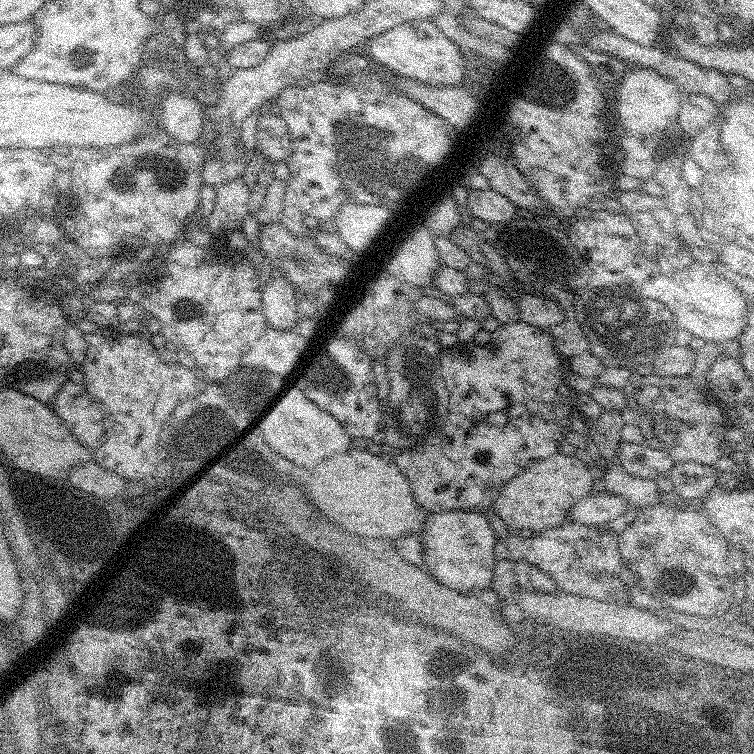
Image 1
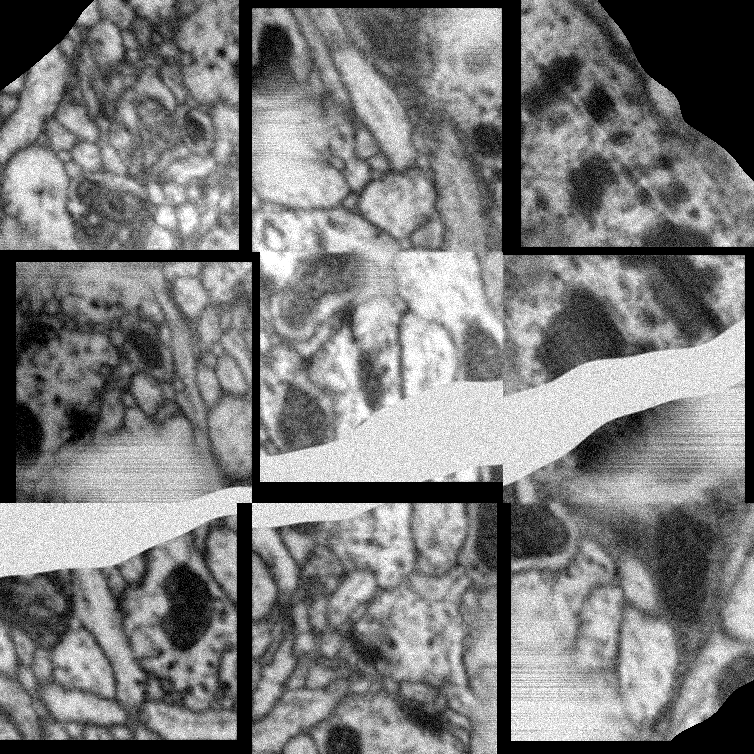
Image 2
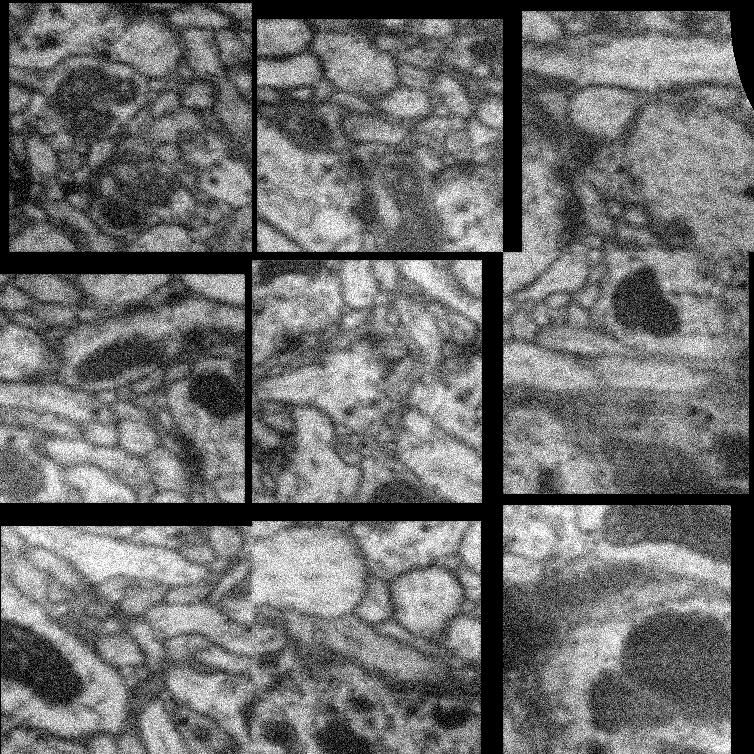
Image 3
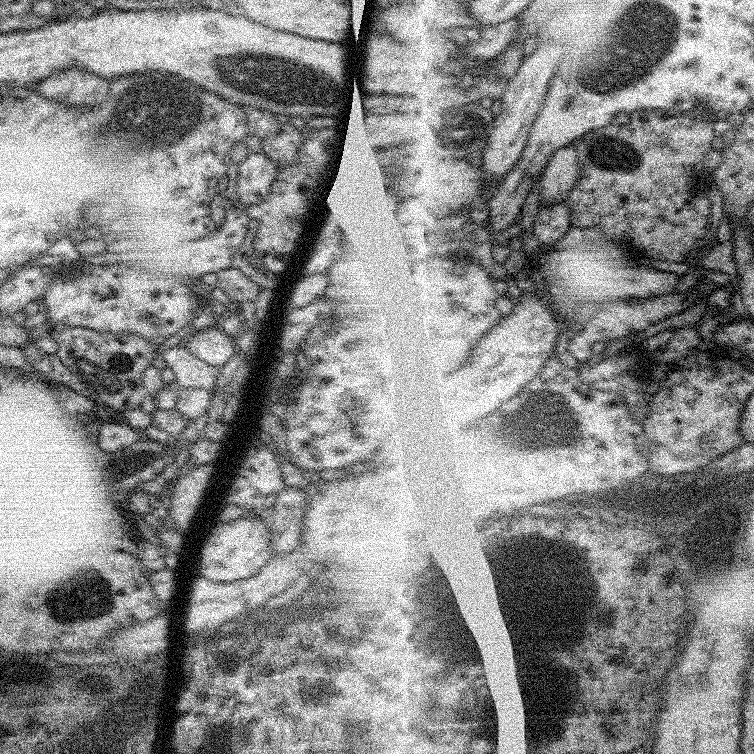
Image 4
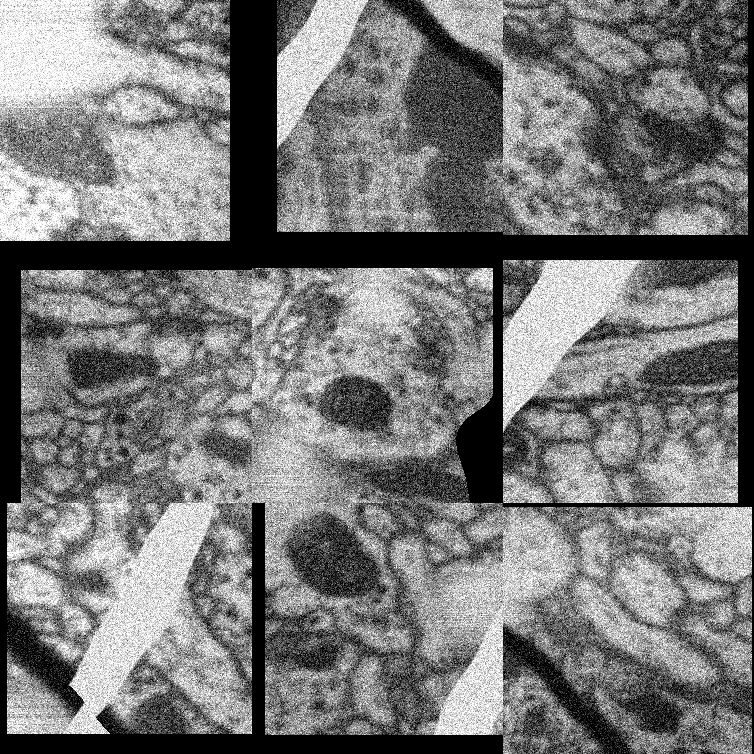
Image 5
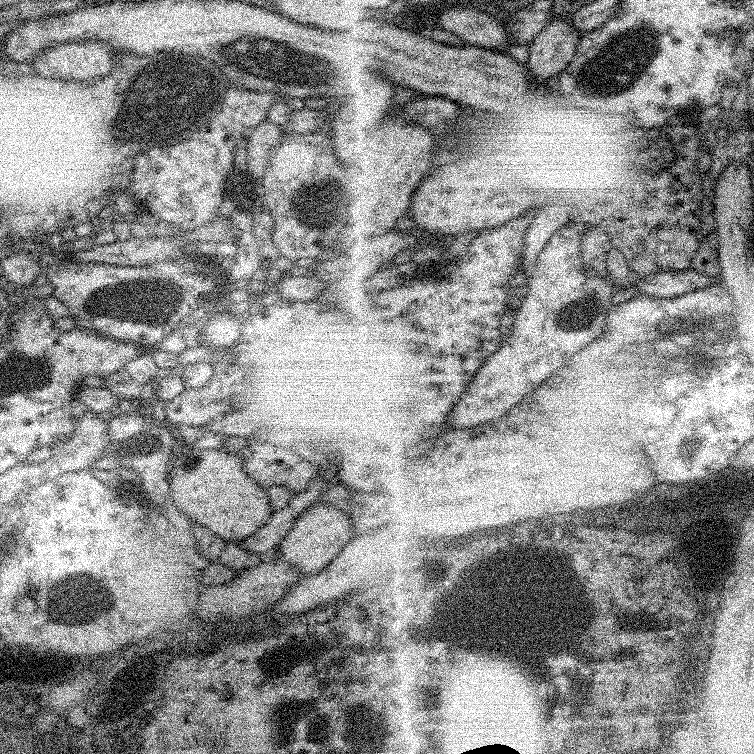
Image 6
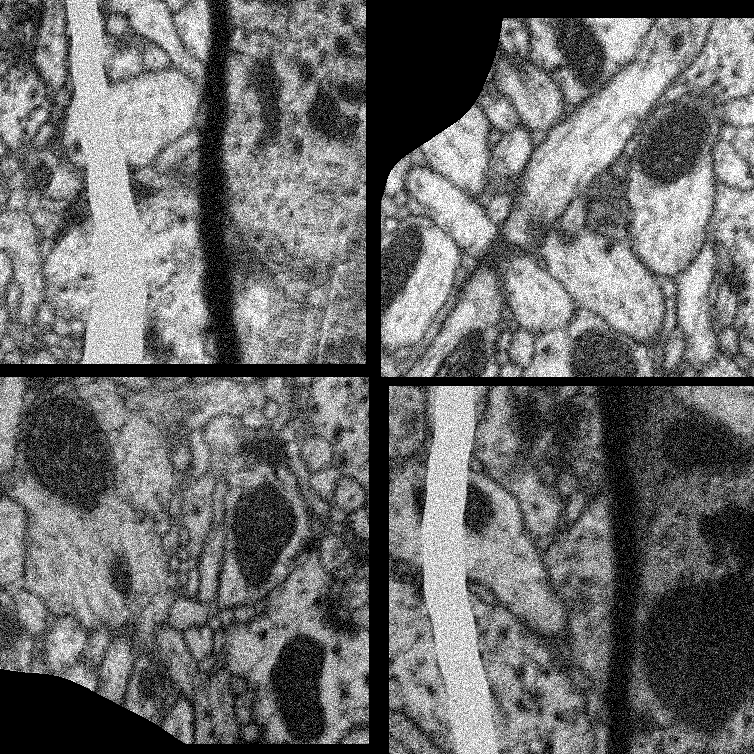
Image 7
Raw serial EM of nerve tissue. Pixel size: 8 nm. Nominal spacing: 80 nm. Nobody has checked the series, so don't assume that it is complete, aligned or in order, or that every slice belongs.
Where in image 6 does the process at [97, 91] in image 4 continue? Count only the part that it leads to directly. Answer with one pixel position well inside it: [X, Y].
[73, 62]

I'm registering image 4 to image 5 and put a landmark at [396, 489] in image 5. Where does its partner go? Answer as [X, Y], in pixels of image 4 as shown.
[39, 682]

